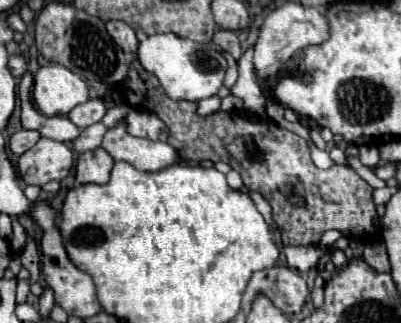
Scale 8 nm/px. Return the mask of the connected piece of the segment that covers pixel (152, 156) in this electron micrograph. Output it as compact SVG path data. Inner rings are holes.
M125 120L115 128L109 128L103 136L103 148L113 160L129 162L137 170L157 172L179 160L173 146L167 142L153 142L145 138L135 138L127 132Z

